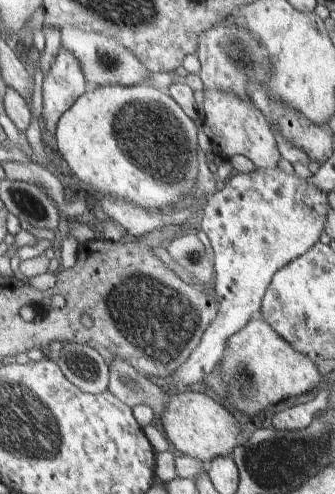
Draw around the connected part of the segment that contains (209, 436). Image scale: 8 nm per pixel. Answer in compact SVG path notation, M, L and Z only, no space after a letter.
M188 391L171 396L170 405L161 422L170 447L174 451L199 459L208 466L216 458L233 457L236 448L242 444L241 432L243 432L243 428L241 428L241 422L233 416L233 412L229 412L225 402L217 402L215 398L211 398L203 392Z

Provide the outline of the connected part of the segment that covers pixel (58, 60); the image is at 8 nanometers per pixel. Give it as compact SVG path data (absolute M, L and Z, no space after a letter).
M60 47L50 71L43 78L43 109L45 129L55 136L62 114L90 88L79 57L68 48Z

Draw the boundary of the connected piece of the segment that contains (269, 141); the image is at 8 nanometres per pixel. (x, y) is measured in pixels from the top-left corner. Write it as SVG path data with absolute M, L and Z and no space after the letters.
M207 91L204 105L201 108L203 121L213 132L212 144L214 149L221 152L227 159L235 154L249 157L256 169L277 169L281 154L276 134L266 116L250 99L242 99L233 93Z

